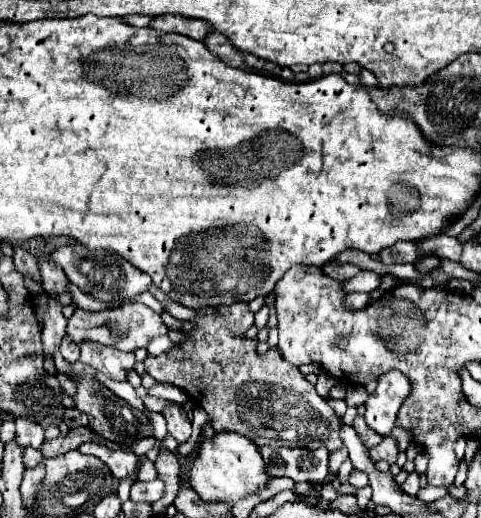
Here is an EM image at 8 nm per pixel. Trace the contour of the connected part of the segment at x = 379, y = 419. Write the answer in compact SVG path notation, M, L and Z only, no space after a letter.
M386 372L378 378L378 388L374 394L370 394L366 402L366 424L382 434L388 436L396 426L396 416L402 406L402 402L410 394L408 378L402 372Z

